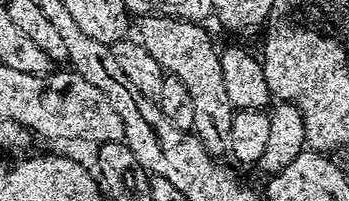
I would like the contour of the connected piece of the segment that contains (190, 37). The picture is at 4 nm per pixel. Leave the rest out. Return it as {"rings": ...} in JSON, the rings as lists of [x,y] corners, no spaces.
{"rings":[[[143,16],[134,23],[133,30],[136,30],[137,40],[157,64],[170,77],[181,80],[193,100],[193,133],[201,140],[201,144],[210,154],[216,156],[226,155],[230,148],[230,128],[233,125],[234,113],[229,92],[225,92],[225,80],[221,77],[221,60],[217,46],[211,43],[209,35],[203,31],[204,27],[197,22],[183,22],[179,18],[164,18],[162,16]]]}

